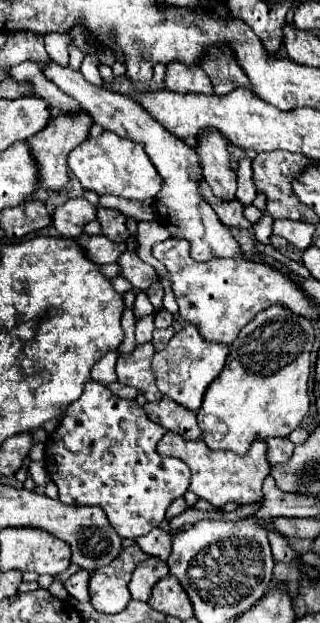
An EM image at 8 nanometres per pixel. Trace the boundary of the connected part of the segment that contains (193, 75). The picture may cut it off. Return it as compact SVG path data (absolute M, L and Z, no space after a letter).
M178 61L166 67L164 83L168 89L180 93L204 93L204 95L212 93L212 83L208 75L202 71L202 67L188 67Z

